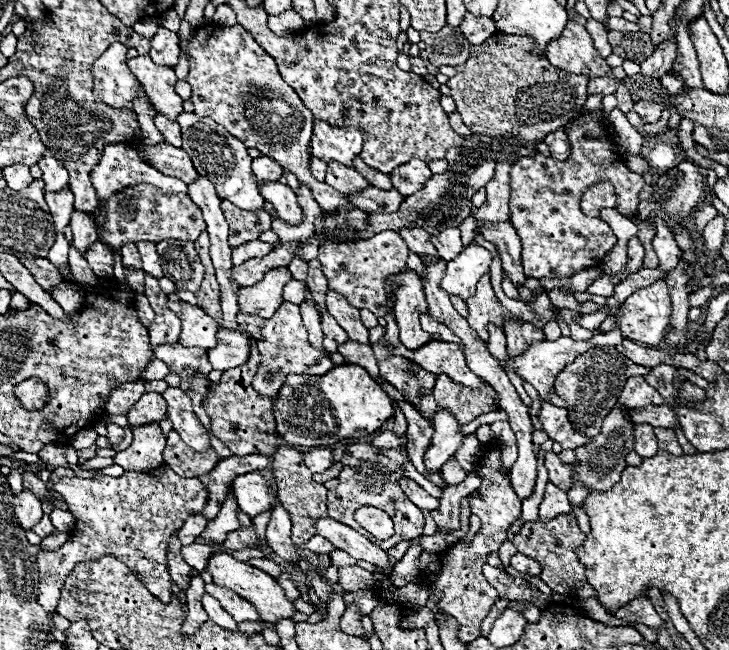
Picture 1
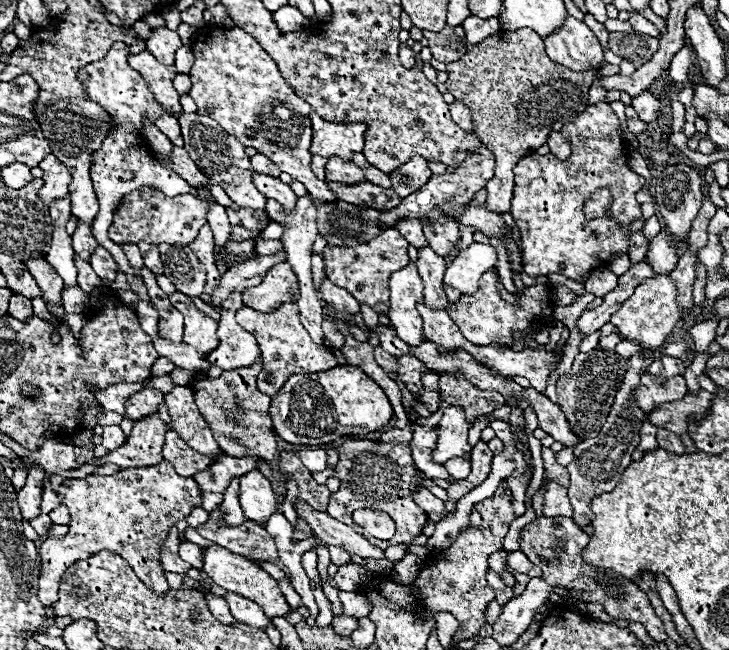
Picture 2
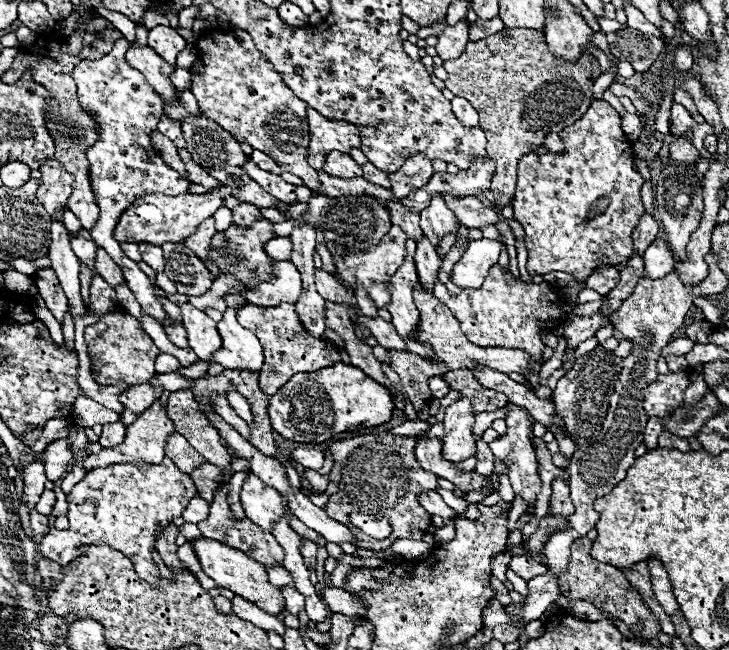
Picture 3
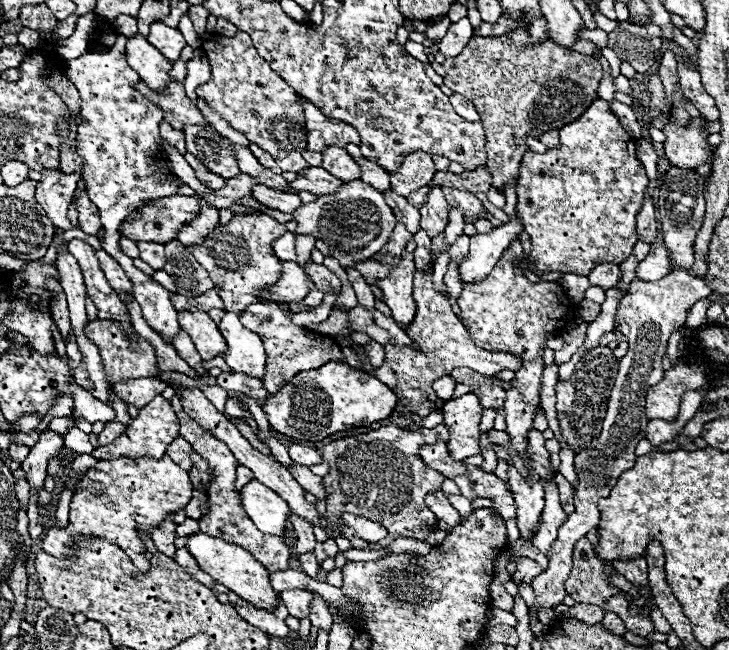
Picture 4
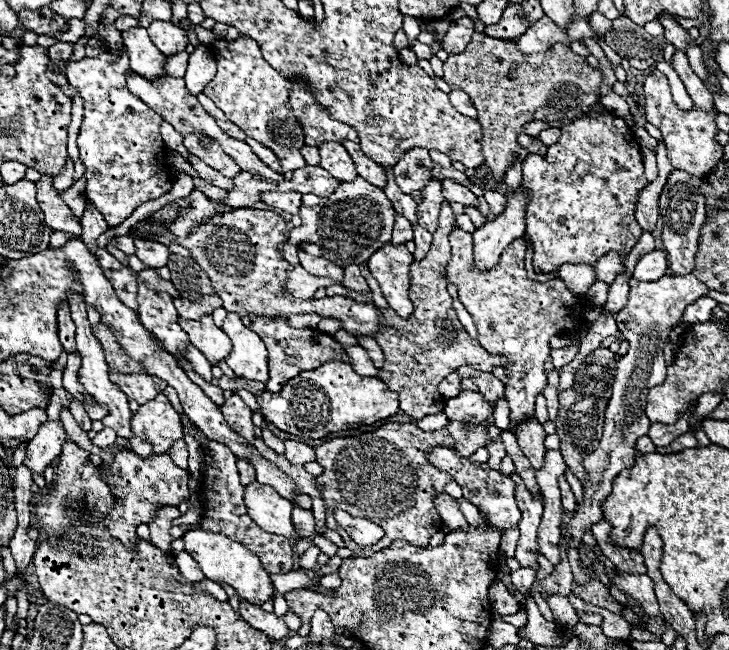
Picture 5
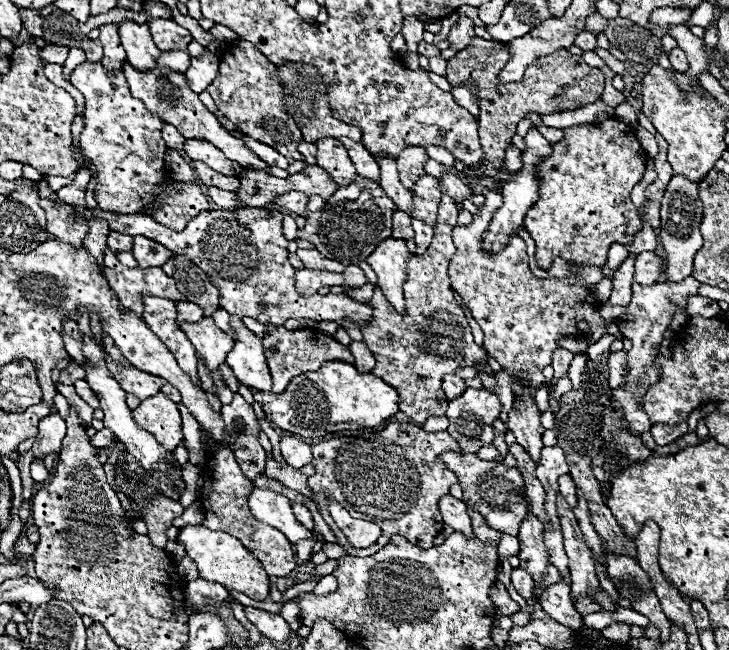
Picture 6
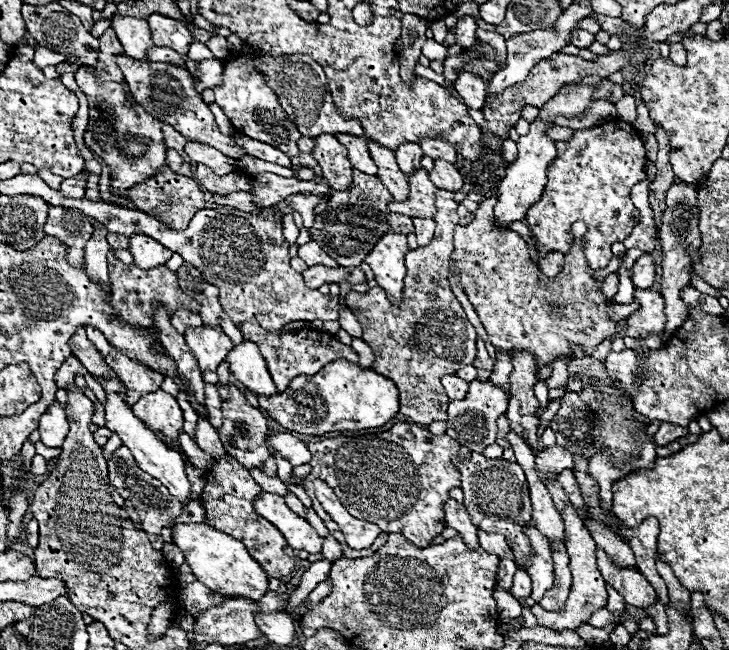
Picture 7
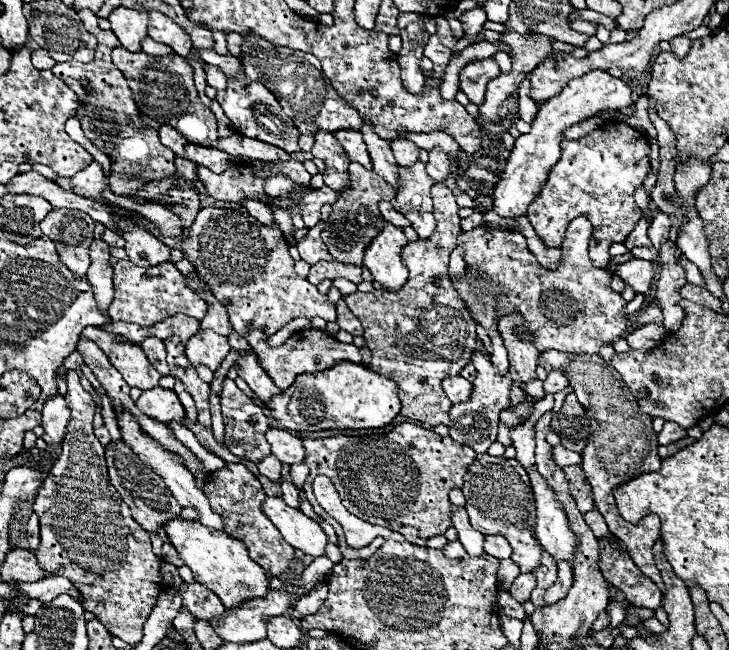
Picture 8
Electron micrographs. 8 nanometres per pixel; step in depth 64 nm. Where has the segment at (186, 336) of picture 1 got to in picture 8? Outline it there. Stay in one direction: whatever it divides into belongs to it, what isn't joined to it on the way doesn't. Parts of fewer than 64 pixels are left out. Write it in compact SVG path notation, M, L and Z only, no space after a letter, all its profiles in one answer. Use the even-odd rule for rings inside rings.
M198 332L186 342L186 356L192 366L204 364L210 370L218 370L226 354L230 352L228 338L216 334L216 332Z

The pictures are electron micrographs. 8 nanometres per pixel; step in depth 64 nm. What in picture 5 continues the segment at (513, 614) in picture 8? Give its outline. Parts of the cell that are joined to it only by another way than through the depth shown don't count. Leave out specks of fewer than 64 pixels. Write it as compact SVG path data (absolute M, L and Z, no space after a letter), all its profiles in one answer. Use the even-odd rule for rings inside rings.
M496 580L496 582L490 586L488 596L490 596L490 602L492 602L494 610L496 610L498 614L502 614L502 616L506 616L506 614L516 614L516 612L520 610L520 602L508 592L508 588L506 588L500 580Z

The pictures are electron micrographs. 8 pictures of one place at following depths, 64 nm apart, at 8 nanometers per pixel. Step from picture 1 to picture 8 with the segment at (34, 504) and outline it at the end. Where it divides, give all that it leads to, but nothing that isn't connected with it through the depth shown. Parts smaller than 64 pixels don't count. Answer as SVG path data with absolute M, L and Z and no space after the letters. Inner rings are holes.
M54 394L50 400L46 400L44 410L42 410L42 426L46 430L46 434L42 438L48 444L62 442L68 420L70 420L70 408L68 408L64 396Z

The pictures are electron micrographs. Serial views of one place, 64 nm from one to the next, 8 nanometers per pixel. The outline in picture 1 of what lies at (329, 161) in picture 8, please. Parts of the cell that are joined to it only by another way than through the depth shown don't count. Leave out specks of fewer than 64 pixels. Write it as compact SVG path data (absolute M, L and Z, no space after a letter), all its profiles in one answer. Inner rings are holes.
M328 162L326 184L330 184L332 188L336 188L342 194L354 194L354 192L366 188L368 180L364 180L364 176L360 176L360 172L356 172L356 168L348 168L340 162Z

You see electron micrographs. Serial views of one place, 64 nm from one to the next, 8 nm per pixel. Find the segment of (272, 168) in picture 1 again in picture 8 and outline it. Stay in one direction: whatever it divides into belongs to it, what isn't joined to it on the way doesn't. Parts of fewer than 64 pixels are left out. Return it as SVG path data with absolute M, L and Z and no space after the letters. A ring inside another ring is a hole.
M240 134L220 138L218 148L232 154L234 158L250 158L250 160L262 160L262 162L276 162L276 160L290 158L288 152L284 152L272 144L264 144L260 140L252 140L252 138L240 136Z

